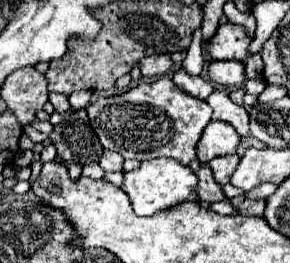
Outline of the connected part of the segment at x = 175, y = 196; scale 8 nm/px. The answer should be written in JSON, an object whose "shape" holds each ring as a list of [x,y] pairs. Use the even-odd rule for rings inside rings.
{"shape":[[[171,158],[143,160],[139,168],[135,168],[133,172],[127,172],[123,176],[125,176],[125,180],[123,180],[121,188],[131,198],[131,204],[133,204],[133,210],[137,216],[153,216],[157,210],[165,210],[169,206],[175,206],[175,204],[187,202],[187,200],[197,200],[195,172],[189,166],[173,162]]]}

